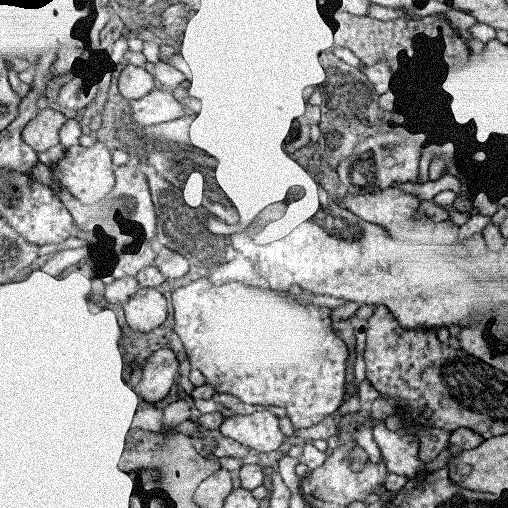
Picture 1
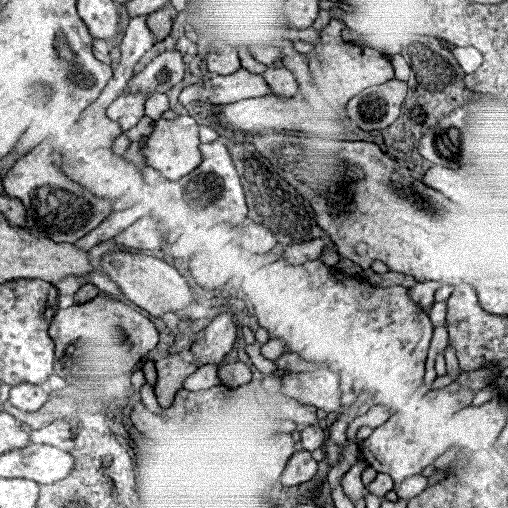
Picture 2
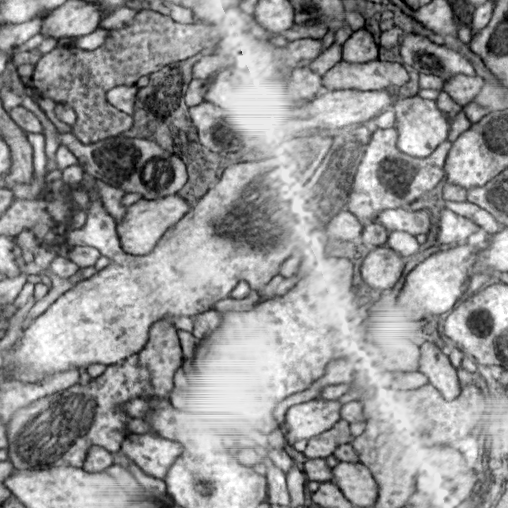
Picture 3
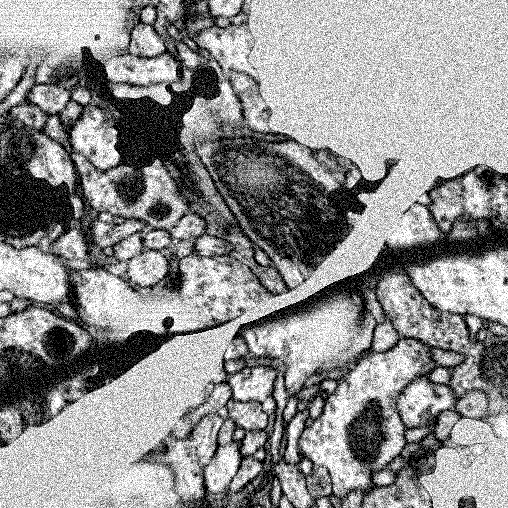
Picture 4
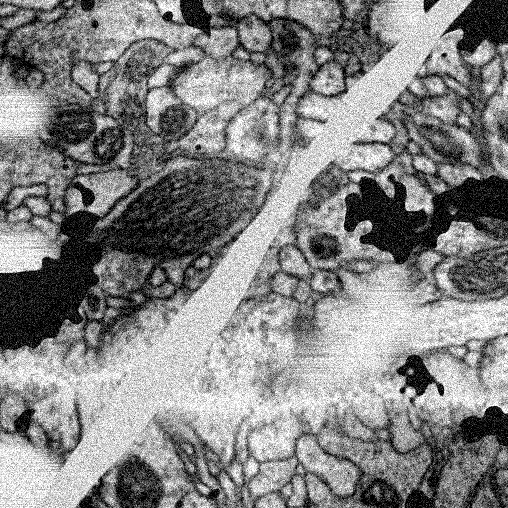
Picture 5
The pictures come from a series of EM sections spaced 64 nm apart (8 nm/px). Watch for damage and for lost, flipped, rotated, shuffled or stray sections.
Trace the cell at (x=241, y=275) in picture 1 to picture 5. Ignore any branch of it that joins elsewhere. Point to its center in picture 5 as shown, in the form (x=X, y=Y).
(x=283, y=285)

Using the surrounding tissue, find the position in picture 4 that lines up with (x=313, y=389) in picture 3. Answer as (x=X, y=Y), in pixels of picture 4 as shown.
(x=253, y=358)

